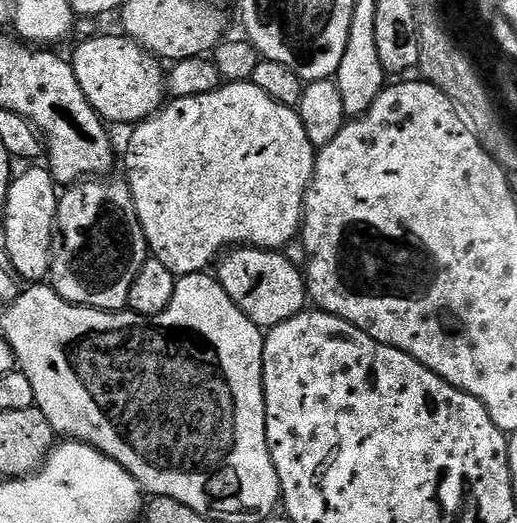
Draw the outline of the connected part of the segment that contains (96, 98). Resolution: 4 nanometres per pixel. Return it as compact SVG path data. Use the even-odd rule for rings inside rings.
M125 35L90 37L80 42L74 49L72 64L80 91L84 91L90 106L107 123L119 121L130 127L153 117L164 104L168 90L163 62Z

